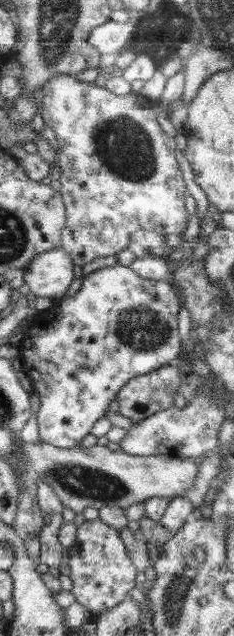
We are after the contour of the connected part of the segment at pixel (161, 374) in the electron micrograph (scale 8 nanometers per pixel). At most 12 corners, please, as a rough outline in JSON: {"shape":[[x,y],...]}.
{"shape":[[174,364],[128,379],[118,413],[137,423],[173,406]]}

